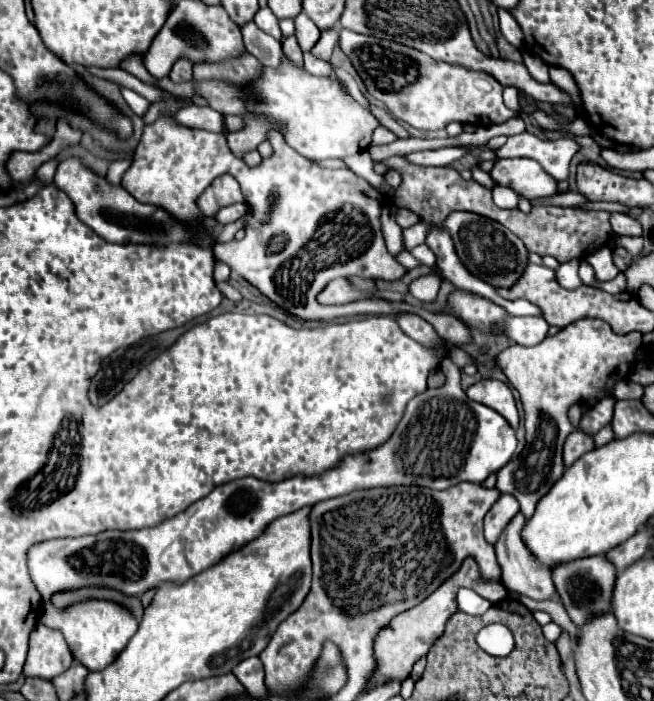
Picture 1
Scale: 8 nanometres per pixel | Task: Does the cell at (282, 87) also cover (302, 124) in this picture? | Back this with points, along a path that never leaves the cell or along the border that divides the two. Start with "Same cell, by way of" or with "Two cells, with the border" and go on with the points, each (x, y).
Same cell, by way of (298, 103)

